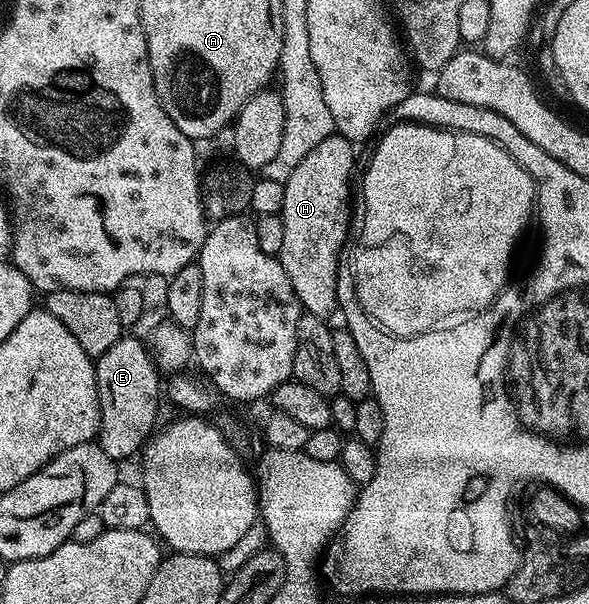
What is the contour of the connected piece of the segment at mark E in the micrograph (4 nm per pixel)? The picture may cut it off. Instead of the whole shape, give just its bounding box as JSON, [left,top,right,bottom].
[95,337,163,461]

